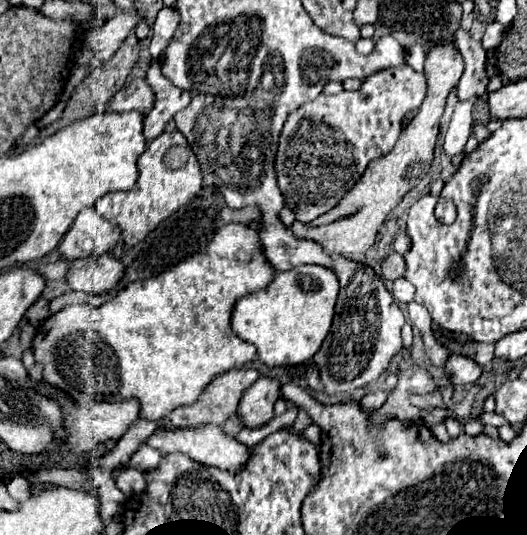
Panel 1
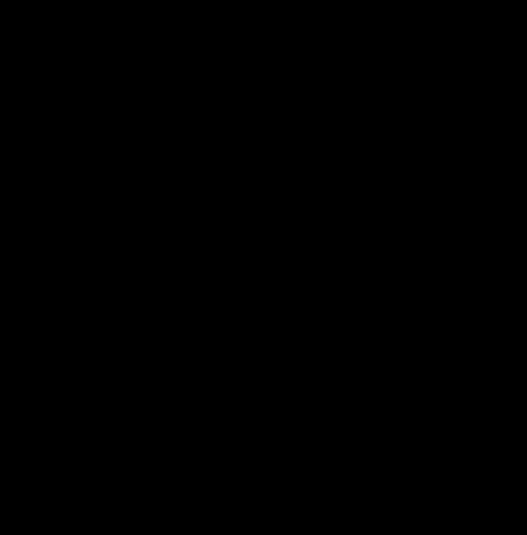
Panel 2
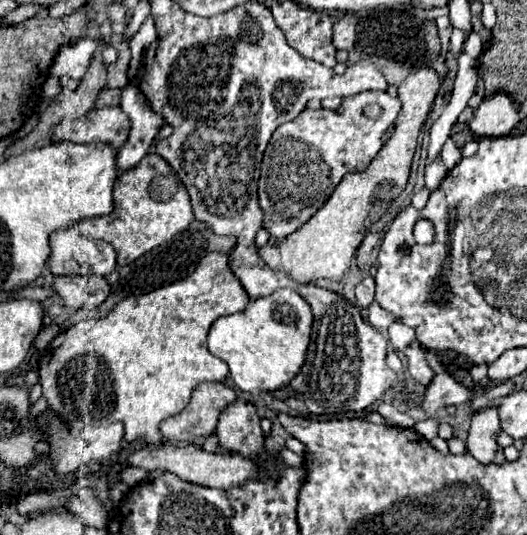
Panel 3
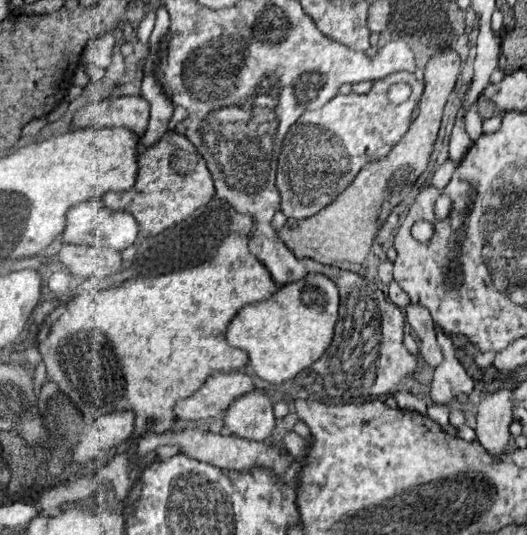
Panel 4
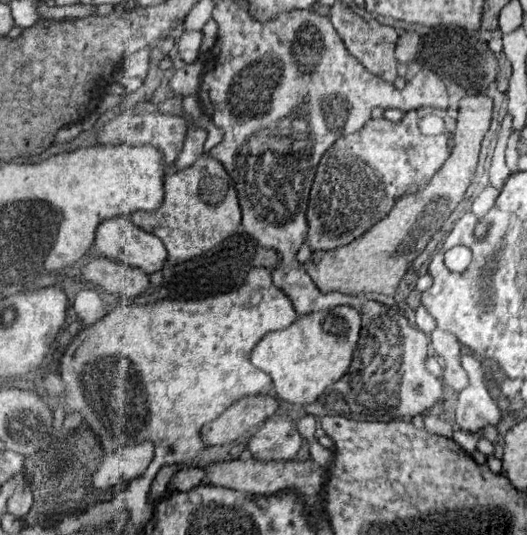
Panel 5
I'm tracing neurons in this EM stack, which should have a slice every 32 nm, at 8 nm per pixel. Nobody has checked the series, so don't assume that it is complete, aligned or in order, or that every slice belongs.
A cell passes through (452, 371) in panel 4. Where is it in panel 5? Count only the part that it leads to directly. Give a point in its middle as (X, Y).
(476, 408)

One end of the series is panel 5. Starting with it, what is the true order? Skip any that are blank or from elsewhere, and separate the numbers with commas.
5, 4, 3, 1

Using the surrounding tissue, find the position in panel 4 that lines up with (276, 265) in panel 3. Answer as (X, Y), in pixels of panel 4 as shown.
(299, 247)

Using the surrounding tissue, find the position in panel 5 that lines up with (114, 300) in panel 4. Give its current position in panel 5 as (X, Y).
(143, 322)

